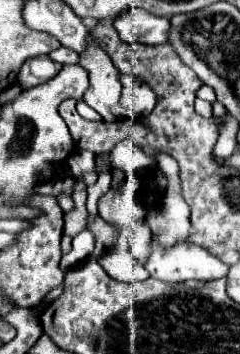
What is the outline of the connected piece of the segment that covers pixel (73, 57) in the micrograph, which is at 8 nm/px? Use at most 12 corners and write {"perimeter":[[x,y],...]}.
{"perimeter":[[59,47],[51,53],[57,63],[77,63],[79,55]]}

